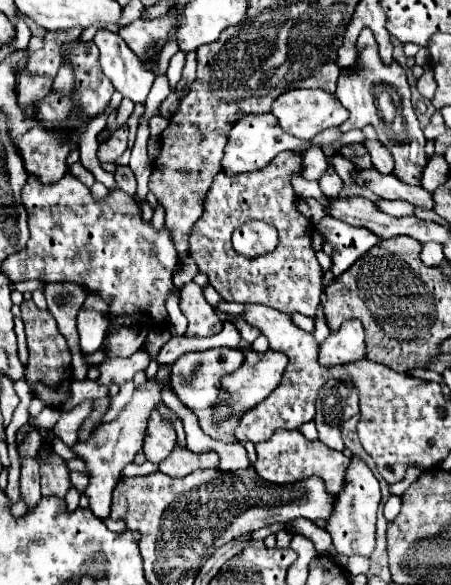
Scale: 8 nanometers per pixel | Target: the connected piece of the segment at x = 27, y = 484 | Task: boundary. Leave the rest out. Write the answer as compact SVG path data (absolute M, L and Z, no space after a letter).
M23 456L21 458L21 496L31 506L39 502L41 490L39 490L39 460Z

